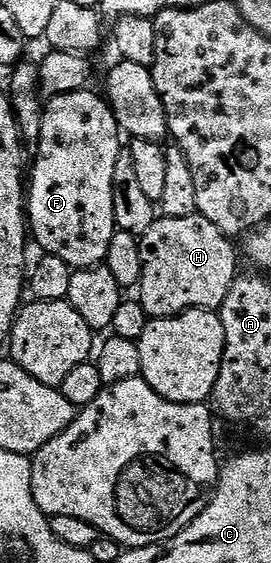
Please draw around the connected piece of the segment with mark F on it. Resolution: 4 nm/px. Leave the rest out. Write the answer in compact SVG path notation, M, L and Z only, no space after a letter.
M91 88L62 94L46 103L41 124L41 136L37 143L39 159L29 170L29 189L25 194L25 213L29 234L39 241L43 254L52 254L72 268L98 266L106 263L109 240L113 240L115 217L113 216L113 168L117 168L117 156L121 149L121 131L115 114L106 97L97 95Z

